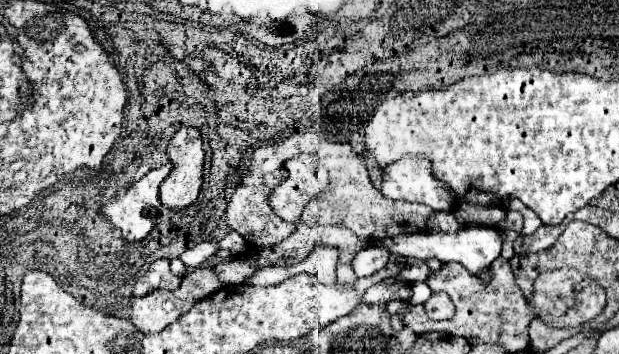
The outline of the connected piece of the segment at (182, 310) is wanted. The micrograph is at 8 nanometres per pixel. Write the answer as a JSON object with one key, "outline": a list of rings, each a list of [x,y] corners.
{"outline":[[[200,266],[194,270],[188,270],[182,278],[182,284],[178,290],[168,292],[168,290],[154,290],[154,294],[148,294],[144,298],[134,298],[132,302],[132,324],[144,332],[144,334],[156,334],[162,332],[168,324],[172,324],[176,318],[186,314],[198,300],[212,296],[216,290],[220,290],[222,284],[216,282],[216,274],[210,266]]]}

